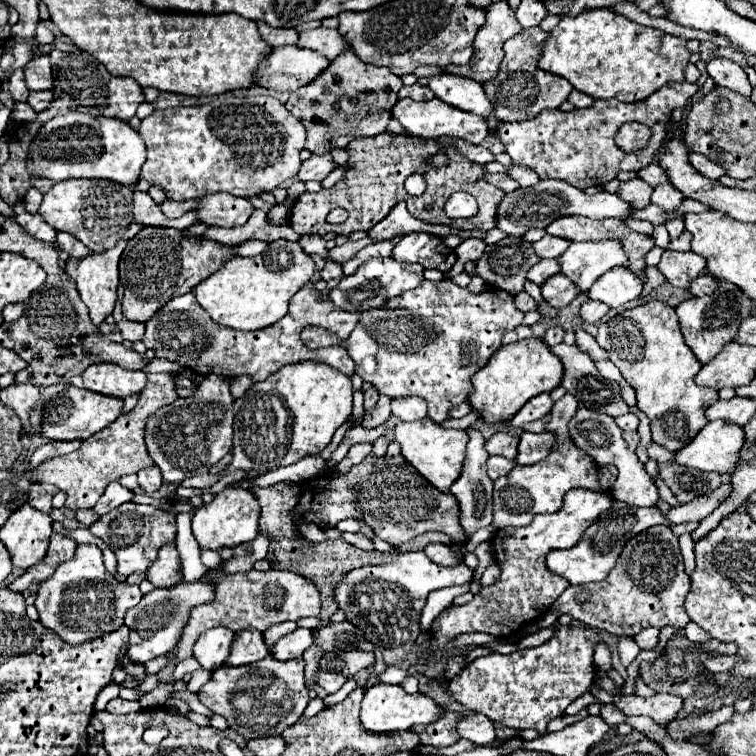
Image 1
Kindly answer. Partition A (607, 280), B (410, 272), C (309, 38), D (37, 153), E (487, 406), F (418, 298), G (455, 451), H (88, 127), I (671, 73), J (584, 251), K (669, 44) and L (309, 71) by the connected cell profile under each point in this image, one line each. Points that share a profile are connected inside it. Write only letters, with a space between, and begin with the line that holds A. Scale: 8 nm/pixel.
A
B
C
D H
E
F
G
I K
J
L

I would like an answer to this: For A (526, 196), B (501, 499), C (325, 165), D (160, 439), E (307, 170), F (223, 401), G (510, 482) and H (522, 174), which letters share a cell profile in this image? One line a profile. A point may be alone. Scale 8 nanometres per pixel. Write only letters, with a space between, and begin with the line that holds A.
A
B G
C E
D F
H

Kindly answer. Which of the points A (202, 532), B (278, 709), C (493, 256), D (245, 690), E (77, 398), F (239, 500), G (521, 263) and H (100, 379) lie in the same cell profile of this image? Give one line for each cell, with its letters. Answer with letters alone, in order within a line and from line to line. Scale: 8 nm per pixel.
A F
B D
C G
E
H

